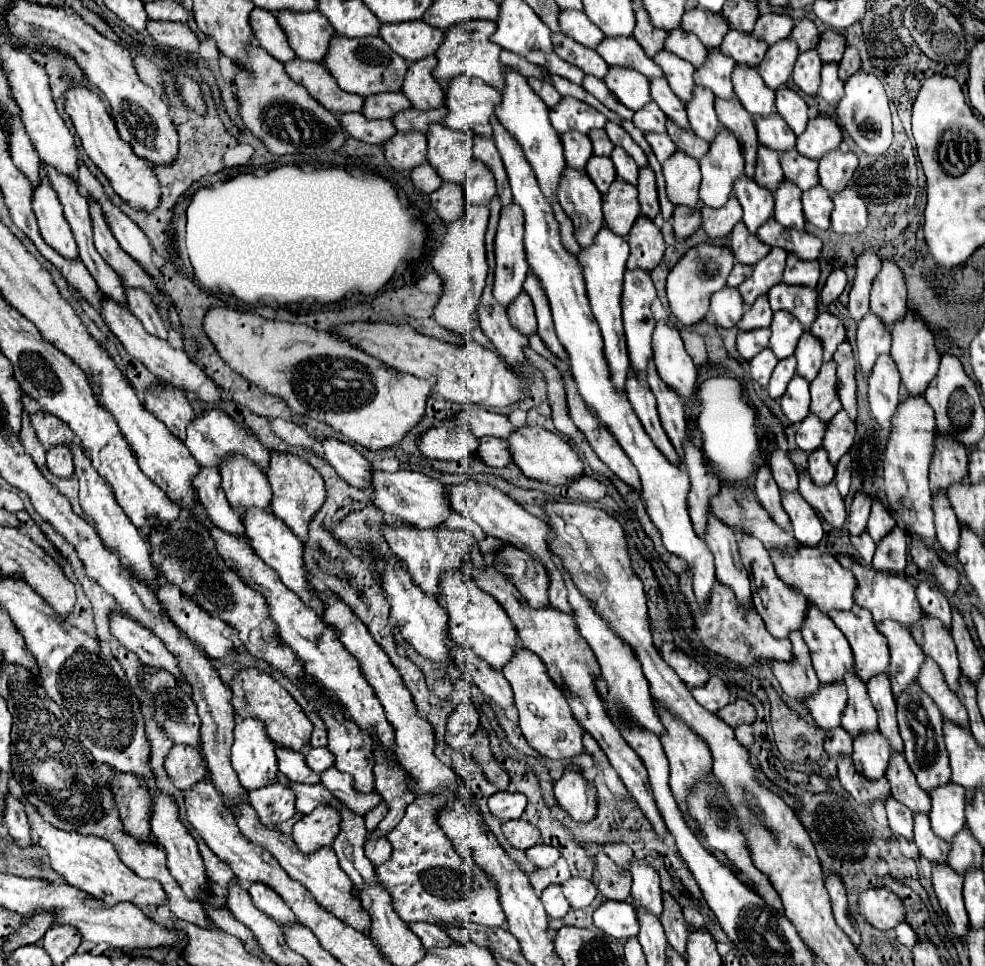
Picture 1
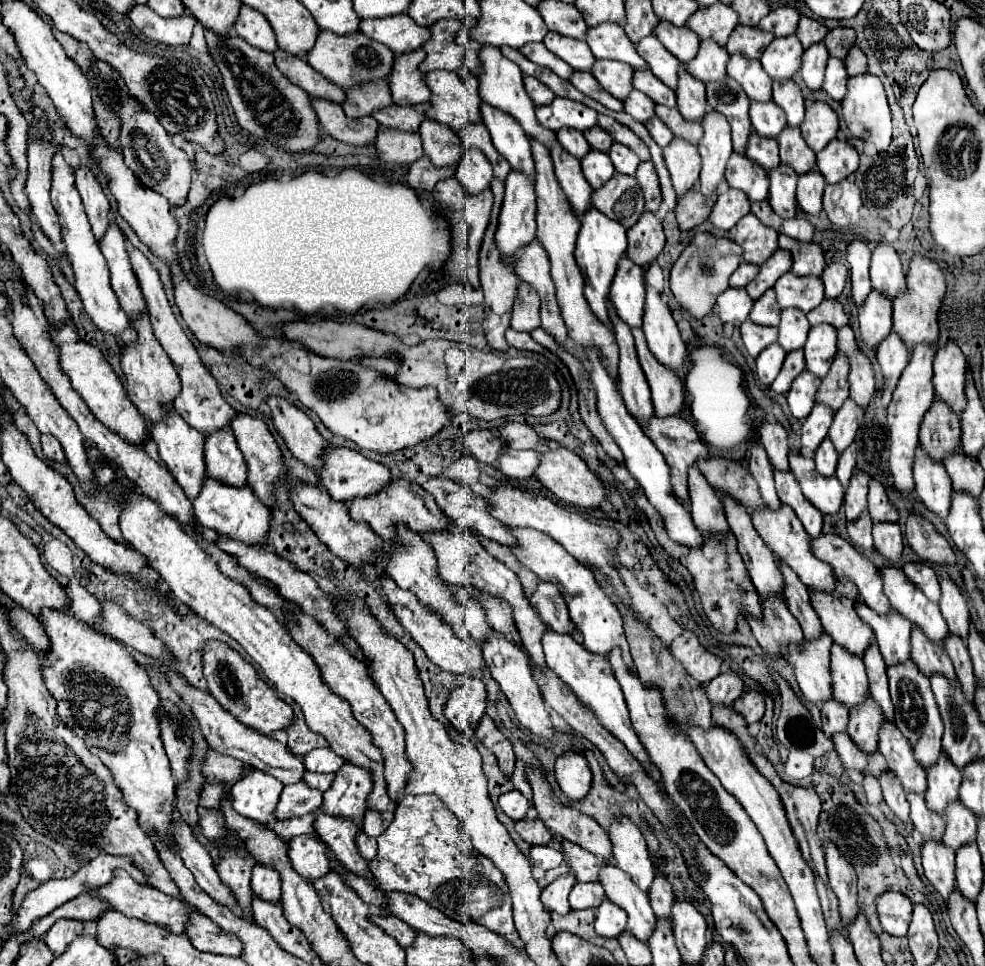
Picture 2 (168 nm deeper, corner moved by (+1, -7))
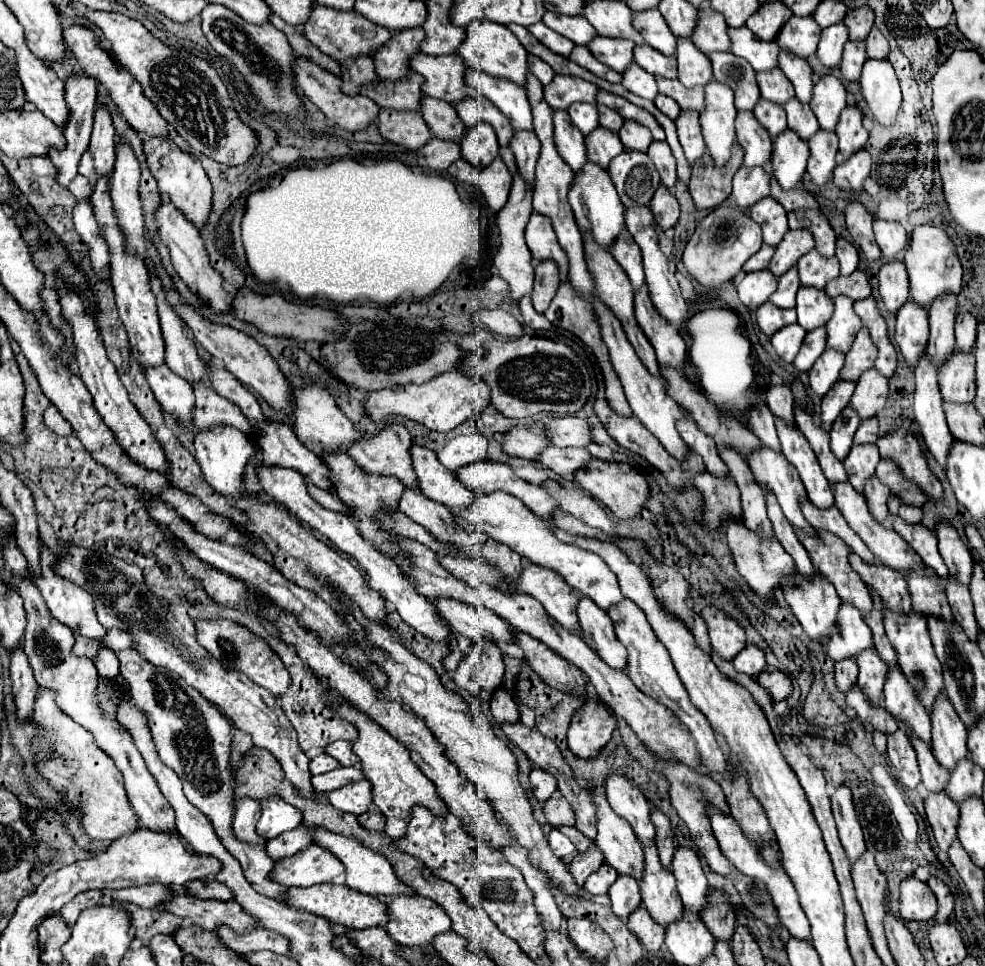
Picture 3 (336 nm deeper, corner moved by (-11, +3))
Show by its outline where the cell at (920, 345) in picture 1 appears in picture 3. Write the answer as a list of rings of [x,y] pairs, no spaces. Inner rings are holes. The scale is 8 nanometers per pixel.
[[[932,225],[914,227],[908,249],[904,253],[904,263],[910,277],[910,297],[922,307],[930,307],[932,301],[944,293],[958,293],[962,283],[962,265],[956,257],[954,243],[944,229]]]

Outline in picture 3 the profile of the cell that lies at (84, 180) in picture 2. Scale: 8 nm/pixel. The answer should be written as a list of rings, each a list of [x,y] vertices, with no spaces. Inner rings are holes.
[[[98,103],[96,115],[94,115],[90,147],[80,161],[78,173],[88,177],[92,185],[102,175],[110,177],[112,167],[114,167],[114,153],[116,153],[116,131],[112,125],[112,117],[110,117],[110,111],[106,109],[106,105]]]

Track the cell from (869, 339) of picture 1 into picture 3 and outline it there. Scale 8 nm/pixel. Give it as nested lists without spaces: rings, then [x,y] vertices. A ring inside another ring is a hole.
[[[890,261],[880,267],[878,273],[878,289],[882,295],[882,301],[888,311],[896,313],[904,301],[908,301],[910,291],[908,291],[908,275],[904,269],[902,261]]]

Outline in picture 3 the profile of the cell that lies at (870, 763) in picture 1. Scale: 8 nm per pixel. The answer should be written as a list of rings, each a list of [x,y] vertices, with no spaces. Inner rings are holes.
[[[872,647],[872,649],[864,649],[864,653],[860,653],[858,667],[860,667],[858,685],[862,687],[864,695],[868,697],[870,703],[882,705],[882,687],[886,681],[888,665],[884,665],[884,661],[880,661],[880,655]]]

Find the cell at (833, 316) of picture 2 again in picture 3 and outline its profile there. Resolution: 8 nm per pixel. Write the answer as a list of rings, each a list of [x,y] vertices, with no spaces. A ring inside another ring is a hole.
[[[856,269],[856,271],[854,271],[852,275],[848,275],[848,277],[840,275],[836,281],[830,281],[826,293],[828,293],[830,297],[848,295],[848,297],[852,297],[854,301],[858,301],[858,299],[868,297],[868,295],[872,293],[872,285],[870,285],[868,275],[866,275],[862,269]]]

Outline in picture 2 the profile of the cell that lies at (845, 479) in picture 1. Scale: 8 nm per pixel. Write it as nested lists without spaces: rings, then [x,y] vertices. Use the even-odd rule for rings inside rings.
[[[852,443],[838,459],[838,467],[836,467],[836,477],[840,479],[840,483],[844,487],[848,487],[848,481],[854,473],[854,465],[856,465],[856,445]]]

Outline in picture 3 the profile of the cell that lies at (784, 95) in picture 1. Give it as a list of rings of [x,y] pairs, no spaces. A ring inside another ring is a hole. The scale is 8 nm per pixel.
[[[780,49],[778,55],[778,67],[786,73],[786,77],[792,81],[794,89],[796,89],[796,97],[802,103],[808,103],[812,97],[812,69],[806,63],[804,57],[796,57],[794,53],[784,53],[784,49]]]

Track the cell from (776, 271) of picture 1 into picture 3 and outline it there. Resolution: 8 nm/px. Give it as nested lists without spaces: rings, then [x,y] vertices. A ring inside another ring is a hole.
[[[790,229],[784,235],[784,239],[776,245],[776,253],[774,253],[768,269],[776,277],[782,277],[810,249],[814,249],[814,237],[812,237],[812,233],[808,233],[806,229],[796,229],[796,231]]]

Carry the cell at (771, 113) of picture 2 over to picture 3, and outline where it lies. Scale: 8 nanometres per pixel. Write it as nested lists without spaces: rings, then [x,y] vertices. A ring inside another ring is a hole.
[[[776,67],[774,73],[758,73],[756,81],[762,97],[768,101],[784,105],[790,97],[794,97],[792,83],[788,81],[788,77],[784,77],[784,73],[780,73],[780,67]]]

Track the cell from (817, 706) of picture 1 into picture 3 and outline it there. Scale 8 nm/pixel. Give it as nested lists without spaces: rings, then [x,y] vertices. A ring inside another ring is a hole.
[[[796,571],[796,585],[800,585],[800,589],[784,589],[786,603],[792,607],[810,639],[826,643],[840,607],[836,589],[832,589],[832,585],[828,585],[818,573],[802,577]]]

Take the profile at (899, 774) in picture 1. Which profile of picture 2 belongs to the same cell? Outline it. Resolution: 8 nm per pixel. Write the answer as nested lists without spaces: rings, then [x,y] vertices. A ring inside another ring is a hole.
[[[892,723],[882,725],[878,751],[884,755],[888,769],[900,779],[904,791],[926,795],[926,773],[912,757],[912,747],[908,739]]]

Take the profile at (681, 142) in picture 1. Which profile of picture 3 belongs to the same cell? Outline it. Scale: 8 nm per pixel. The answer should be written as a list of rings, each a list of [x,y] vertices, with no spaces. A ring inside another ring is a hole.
[[[656,77],[658,91],[672,97],[682,109],[704,109],[704,91],[702,89],[684,89],[680,81],[668,81],[664,77]]]

